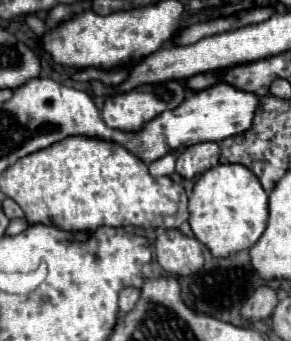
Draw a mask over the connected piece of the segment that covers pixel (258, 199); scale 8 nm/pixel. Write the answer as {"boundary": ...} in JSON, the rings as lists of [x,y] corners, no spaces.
{"boundary":[[[219,164],[193,186],[189,198],[189,224],[193,236],[205,244],[215,258],[227,258],[239,250],[247,250],[261,238],[267,226],[267,192],[259,178],[243,164]]]}

